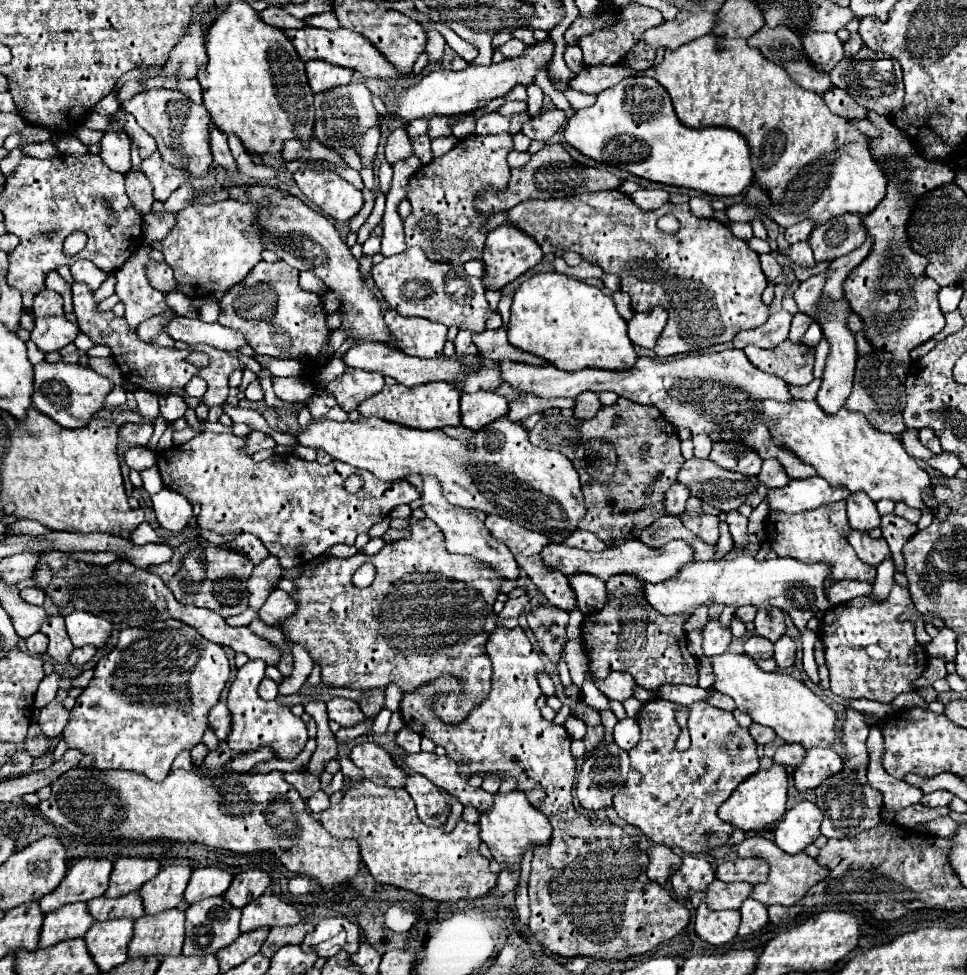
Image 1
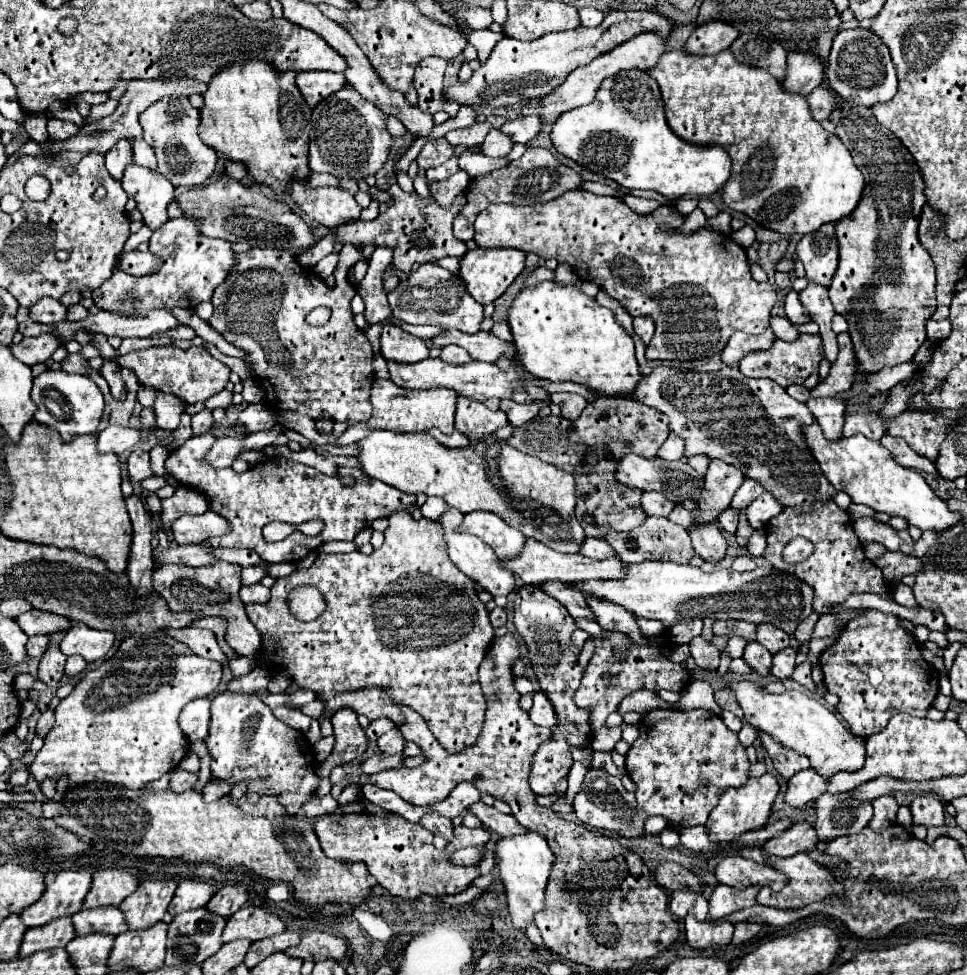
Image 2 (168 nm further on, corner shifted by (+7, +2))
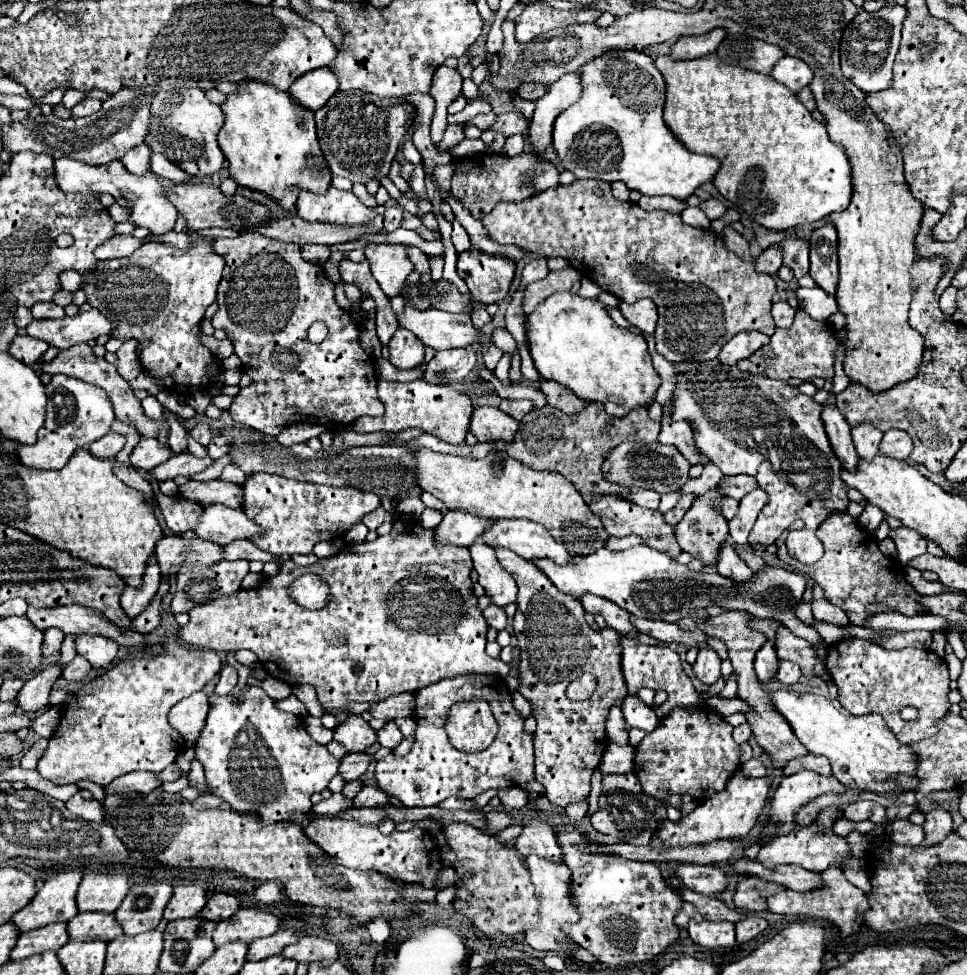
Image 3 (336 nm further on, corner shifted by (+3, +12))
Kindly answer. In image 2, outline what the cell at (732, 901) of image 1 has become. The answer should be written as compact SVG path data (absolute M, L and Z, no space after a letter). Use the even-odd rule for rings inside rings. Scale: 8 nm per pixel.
M718 884L708 900L708 914L716 920L716 918L724 918L736 910L748 908L752 904L756 904L756 894L760 890L760 886L748 886L744 890L740 888L732 888L726 884Z

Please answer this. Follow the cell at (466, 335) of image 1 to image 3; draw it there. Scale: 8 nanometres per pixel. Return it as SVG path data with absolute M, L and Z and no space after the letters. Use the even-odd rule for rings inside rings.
M470 348L440 350L428 362L424 380L428 384L454 384L470 374L476 366L476 352Z

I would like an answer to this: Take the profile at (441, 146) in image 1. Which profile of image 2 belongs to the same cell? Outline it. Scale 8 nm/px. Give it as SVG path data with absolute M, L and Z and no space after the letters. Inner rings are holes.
M484 122L484 124L472 124L468 128L460 128L460 130L452 130L448 132L444 138L452 144L452 146L458 146L458 144L466 144L466 146L476 146L476 144L482 144L486 134L492 130L490 122Z

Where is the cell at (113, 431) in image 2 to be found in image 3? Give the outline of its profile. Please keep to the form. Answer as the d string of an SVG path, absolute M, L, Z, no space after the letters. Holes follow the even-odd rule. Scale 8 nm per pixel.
M108 432L100 440L92 442L88 446L88 452L92 452L96 458L114 458L124 448L124 444L126 444L126 438L122 434Z

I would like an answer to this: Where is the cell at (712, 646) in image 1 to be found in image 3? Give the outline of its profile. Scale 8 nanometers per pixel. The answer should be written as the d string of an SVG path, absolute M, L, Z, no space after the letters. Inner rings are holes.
M710 646L700 648L698 660L694 662L692 670L698 676L698 680L702 680L704 684L714 684L720 678L720 658L718 658L718 654Z

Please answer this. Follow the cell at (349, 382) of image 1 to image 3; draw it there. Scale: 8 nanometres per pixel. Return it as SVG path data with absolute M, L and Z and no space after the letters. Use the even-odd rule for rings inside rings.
M246 232L236 238L216 238L212 250L226 262L224 276L218 286L220 308L212 318L212 326L222 328L228 334L236 356L242 360L242 372L252 380L252 384L240 390L232 400L228 412L234 422L270 436L278 436L282 428L296 422L350 426L360 416L384 414L384 406L376 394L378 380L374 360L358 342L358 326L352 322L350 314L336 304L334 284L324 278L324 270L318 264L306 262L300 256L298 244L268 240L256 232ZM314 320L324 320L328 326L328 336L322 344L312 344L306 340L306 330Z

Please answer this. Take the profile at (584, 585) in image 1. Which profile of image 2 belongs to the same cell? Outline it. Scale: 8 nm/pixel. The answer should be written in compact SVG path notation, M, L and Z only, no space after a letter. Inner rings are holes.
M584 594L584 596L586 596L586 602L588 602L590 610L594 612L598 624L604 630L620 630L620 632L628 634L630 638L634 638L634 642L644 642L644 638L640 634L640 628L636 626L636 620L634 620L632 612L624 610L622 606L618 606L614 602L608 602L608 600L590 596L590 594Z

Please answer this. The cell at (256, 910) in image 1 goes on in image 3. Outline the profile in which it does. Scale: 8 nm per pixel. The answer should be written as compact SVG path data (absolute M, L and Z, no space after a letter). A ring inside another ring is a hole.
M240 908L234 916L228 920L222 920L214 934L212 940L218 946L224 946L234 940L242 940L246 944L272 936L278 930L278 918L270 912L264 912L260 908Z

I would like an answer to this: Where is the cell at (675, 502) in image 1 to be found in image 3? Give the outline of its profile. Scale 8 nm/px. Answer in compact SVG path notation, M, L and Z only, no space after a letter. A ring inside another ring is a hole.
M630 488L630 494L626 496L626 500L642 506L642 508L650 508L656 510L660 504L660 494L652 492L652 490L644 490L644 488Z

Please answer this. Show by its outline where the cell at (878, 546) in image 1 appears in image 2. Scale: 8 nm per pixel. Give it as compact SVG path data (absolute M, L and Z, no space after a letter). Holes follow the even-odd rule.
M886 550L884 556L876 558L874 564L882 570L884 578L890 582L900 582L904 574L914 574L914 570L920 568L920 560L914 556L904 556L902 552L890 552Z

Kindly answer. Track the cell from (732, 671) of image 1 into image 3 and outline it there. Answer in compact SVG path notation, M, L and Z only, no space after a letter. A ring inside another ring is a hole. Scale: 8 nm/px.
M792 690L774 692L772 702L788 720L798 740L812 754L826 756L832 762L832 772L844 786L860 792L874 792L886 798L906 792L906 788L898 784L900 776L916 776L920 758L910 746L904 746L896 740L880 714L844 714L824 696L798 694Z

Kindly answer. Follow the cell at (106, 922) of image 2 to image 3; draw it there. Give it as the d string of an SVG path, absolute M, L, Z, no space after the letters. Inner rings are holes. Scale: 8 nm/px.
M80 912L68 922L68 936L72 940L104 940L112 942L122 934L114 914Z

